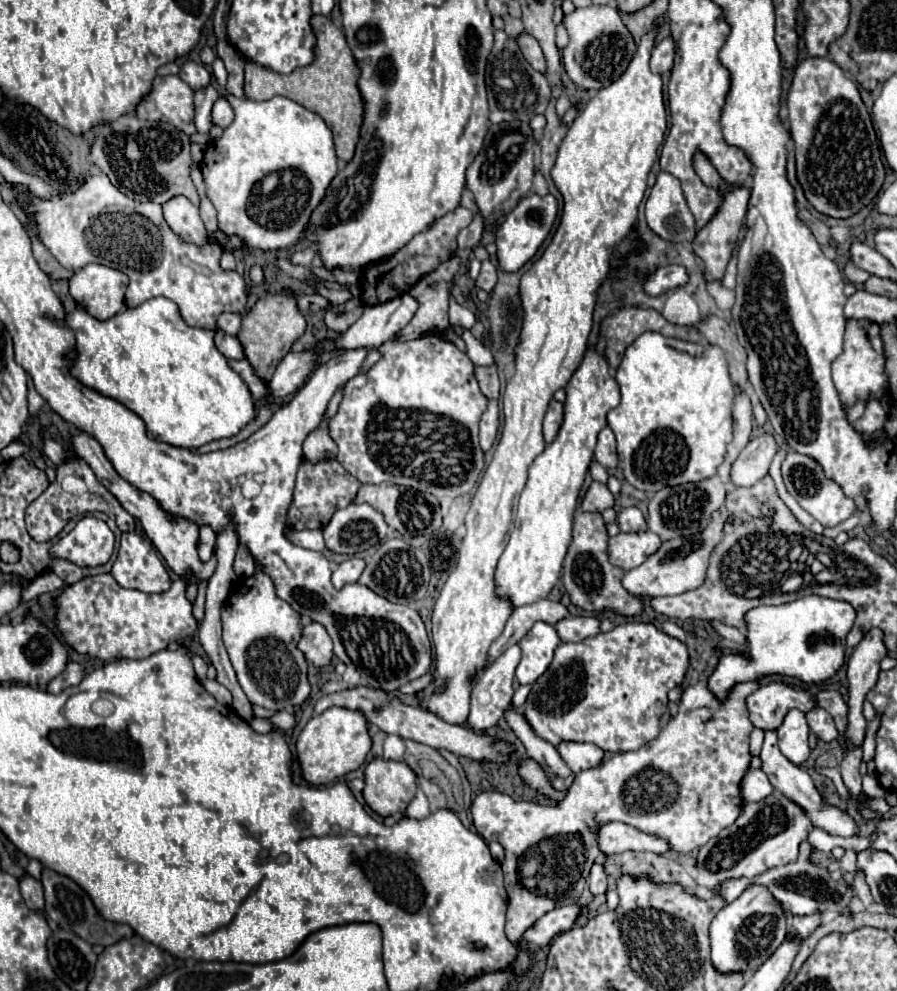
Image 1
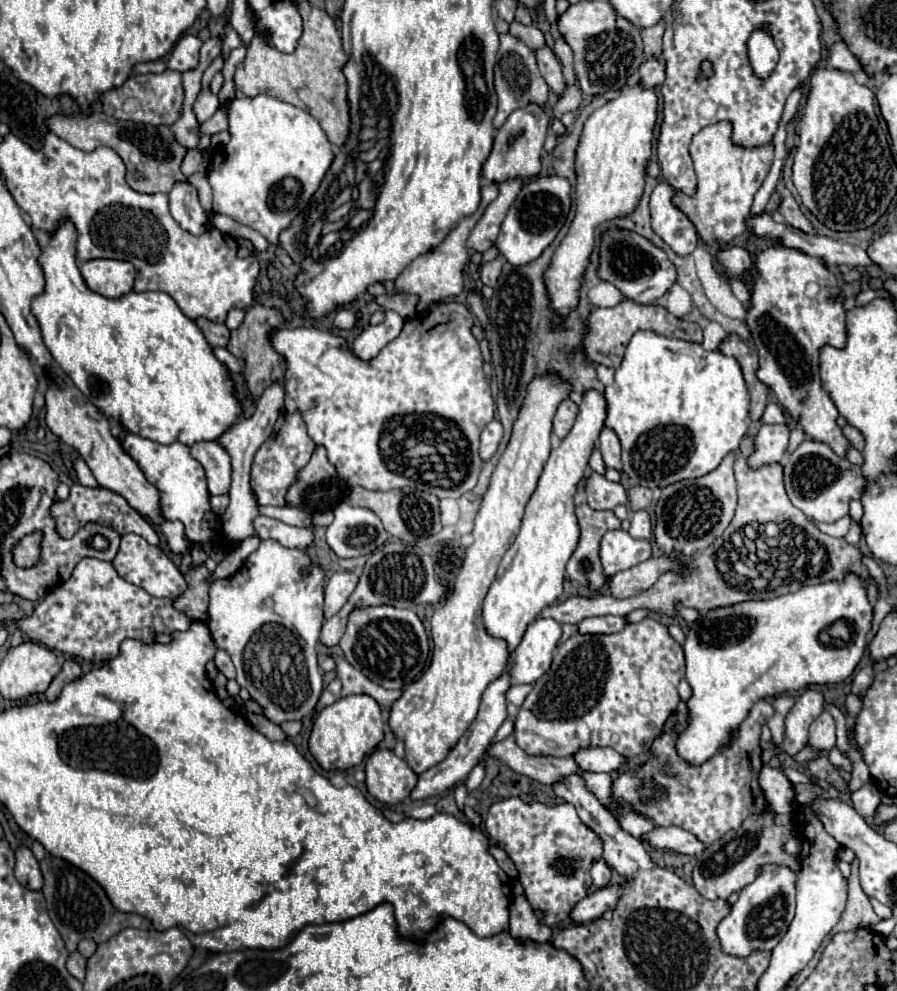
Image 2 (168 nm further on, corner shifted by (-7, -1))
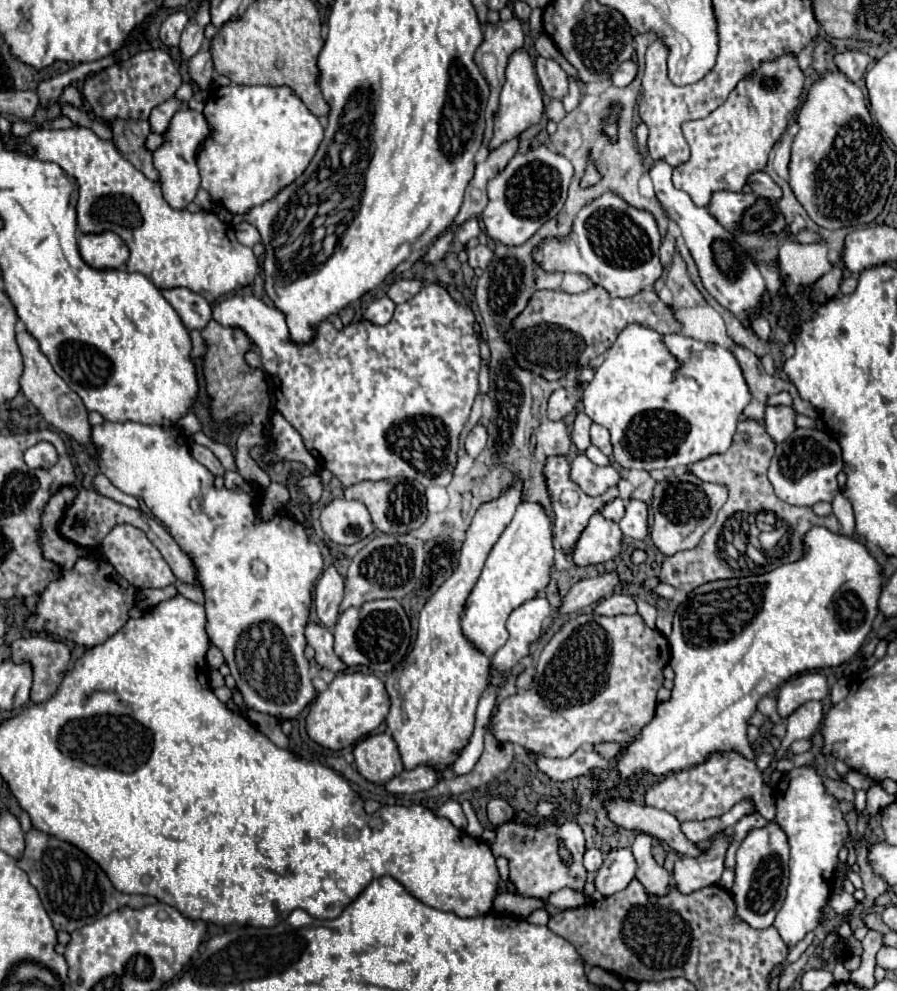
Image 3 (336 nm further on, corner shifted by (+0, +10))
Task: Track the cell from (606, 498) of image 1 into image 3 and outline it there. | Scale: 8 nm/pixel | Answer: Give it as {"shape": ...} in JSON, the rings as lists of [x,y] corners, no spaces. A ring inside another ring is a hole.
{"shape":[[[584,453],[578,455],[570,465],[572,481],[578,483],[578,487],[590,497],[602,495],[610,487],[616,487],[620,481],[620,475],[614,467],[598,467]]]}

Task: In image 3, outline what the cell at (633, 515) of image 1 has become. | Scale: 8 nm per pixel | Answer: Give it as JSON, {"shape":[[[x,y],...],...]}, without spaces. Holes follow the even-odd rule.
{"shape":[[[630,499],[626,505],[626,515],[620,521],[620,529],[626,537],[644,539],[648,533],[648,507],[644,501]]]}

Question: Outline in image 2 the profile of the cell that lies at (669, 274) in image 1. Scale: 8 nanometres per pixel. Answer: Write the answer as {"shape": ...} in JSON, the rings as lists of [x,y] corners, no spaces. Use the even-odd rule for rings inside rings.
{"shape":[[[609,228],[601,234],[597,274],[601,280],[619,288],[625,298],[637,304],[651,304],[655,298],[661,298],[677,280],[677,270],[661,248],[657,248],[645,236],[623,228]]]}

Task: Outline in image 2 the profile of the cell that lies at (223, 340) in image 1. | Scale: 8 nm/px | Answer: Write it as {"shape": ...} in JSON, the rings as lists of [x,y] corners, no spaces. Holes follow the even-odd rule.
{"shape":[[[197,318],[195,324],[199,326],[199,330],[203,332],[205,340],[211,346],[225,346],[229,342],[229,330],[225,328],[225,324],[217,324],[217,322],[211,322],[207,318]]]}

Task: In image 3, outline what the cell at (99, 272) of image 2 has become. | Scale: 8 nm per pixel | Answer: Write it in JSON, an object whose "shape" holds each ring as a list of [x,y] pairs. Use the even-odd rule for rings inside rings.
{"shape":[[[110,231],[100,235],[80,233],[78,249],[86,265],[90,265],[92,269],[120,269],[130,257],[126,243]]]}

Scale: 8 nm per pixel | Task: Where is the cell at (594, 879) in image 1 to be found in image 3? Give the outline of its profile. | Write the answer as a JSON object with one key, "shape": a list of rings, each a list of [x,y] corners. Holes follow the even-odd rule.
{"shape":[[[588,849],[584,853],[584,867],[586,867],[586,871],[598,871],[602,861],[604,861],[604,855],[602,855],[600,849]]]}

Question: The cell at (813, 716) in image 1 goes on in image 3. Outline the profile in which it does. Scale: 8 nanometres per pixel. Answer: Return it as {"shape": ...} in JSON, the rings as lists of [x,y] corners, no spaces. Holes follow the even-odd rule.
{"shape":[[[808,701],[802,707],[798,707],[786,719],[788,731],[786,731],[786,737],[782,739],[780,749],[788,751],[790,745],[798,739],[812,739],[820,731],[822,719],[824,719],[824,713],[822,713],[822,703],[820,701]]]}

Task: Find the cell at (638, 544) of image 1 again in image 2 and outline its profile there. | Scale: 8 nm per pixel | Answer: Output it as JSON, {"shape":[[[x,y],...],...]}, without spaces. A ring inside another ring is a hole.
{"shape":[[[609,530],[601,538],[599,548],[601,568],[605,576],[613,576],[619,570],[627,570],[651,558],[651,546],[647,540],[635,540],[625,530]]]}

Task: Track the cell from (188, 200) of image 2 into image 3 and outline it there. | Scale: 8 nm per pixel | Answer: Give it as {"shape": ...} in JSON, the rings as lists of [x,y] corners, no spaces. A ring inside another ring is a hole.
{"shape":[[[186,107],[186,109],[180,109],[172,117],[172,123],[166,131],[166,143],[154,151],[154,167],[160,173],[162,193],[172,209],[182,211],[196,197],[196,191],[200,187],[200,175],[198,175],[198,167],[196,167],[196,147],[200,141],[204,141],[208,137],[208,133],[210,133],[210,129],[208,129],[208,121],[206,121],[204,113],[198,113],[198,111]]]}

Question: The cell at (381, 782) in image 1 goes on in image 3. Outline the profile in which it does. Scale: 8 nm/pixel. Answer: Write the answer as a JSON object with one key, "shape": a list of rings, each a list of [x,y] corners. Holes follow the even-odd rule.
{"shape":[[[388,733],[368,735],[354,747],[354,767],[370,783],[386,783],[404,771],[398,747]]]}

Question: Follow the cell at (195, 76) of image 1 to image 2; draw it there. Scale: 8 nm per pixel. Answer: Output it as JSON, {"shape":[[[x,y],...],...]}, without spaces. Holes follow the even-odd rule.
{"shape":[[[185,34],[177,40],[167,66],[177,70],[177,72],[185,72],[197,66],[199,62],[199,48],[201,48],[201,40],[193,34]]]}

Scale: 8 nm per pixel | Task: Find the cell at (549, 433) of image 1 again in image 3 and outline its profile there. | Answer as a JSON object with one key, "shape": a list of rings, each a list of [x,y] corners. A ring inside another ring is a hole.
{"shape":[[[560,387],[548,399],[548,417],[552,421],[560,421],[568,413],[574,411],[574,405],[576,405],[576,397],[570,391],[566,391],[566,389]]]}

